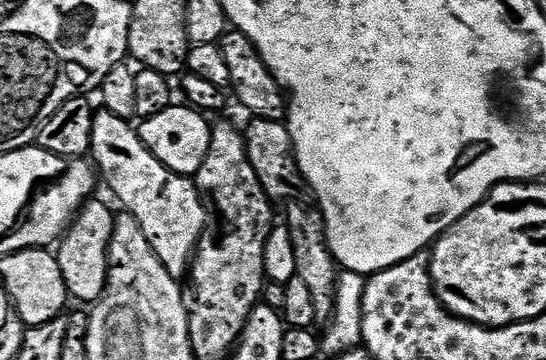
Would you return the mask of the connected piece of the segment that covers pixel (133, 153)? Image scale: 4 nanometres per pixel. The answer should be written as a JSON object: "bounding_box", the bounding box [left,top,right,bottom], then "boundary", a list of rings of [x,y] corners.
{"bounding_box":[90,108,210,280],"boundary":[[[103,108],[97,109],[90,158],[99,177],[108,181],[109,188],[124,205],[121,207],[133,214],[142,232],[146,232],[146,240],[150,240],[150,248],[154,248],[166,272],[180,280],[191,267],[196,246],[204,235],[210,214],[195,181],[167,170],[146,148],[146,144],[142,144],[137,127],[132,125],[127,118],[114,116]]]}

